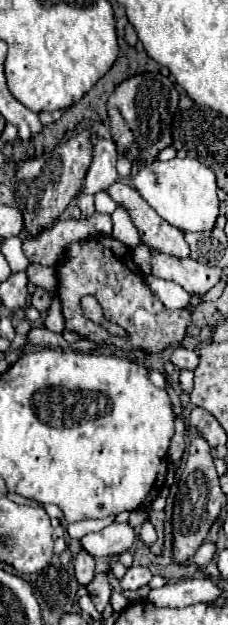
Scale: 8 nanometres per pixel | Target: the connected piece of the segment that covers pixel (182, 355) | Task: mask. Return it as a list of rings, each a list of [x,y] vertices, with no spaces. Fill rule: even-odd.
[[[179,347],[173,351],[171,355],[171,363],[177,365],[179,369],[189,369],[193,371],[197,365],[199,365],[199,353],[191,351],[191,349],[185,349],[185,347]]]

